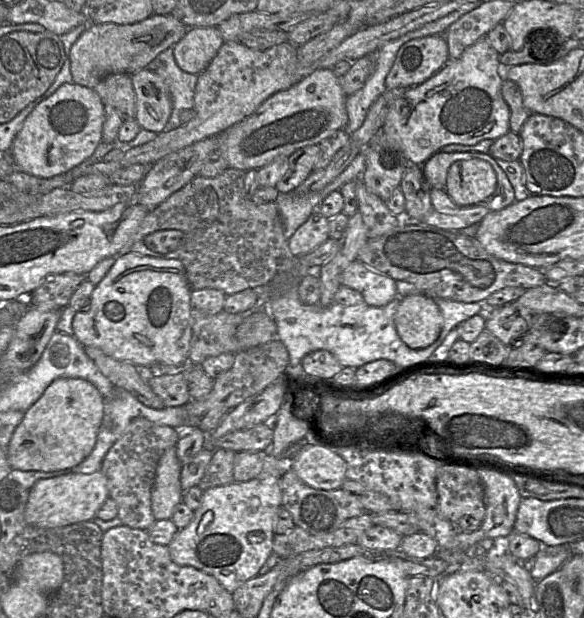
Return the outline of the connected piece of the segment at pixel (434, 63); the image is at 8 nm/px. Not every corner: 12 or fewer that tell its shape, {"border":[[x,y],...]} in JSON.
{"border":[[443,34],[404,43],[387,90],[422,84],[447,62]]}

